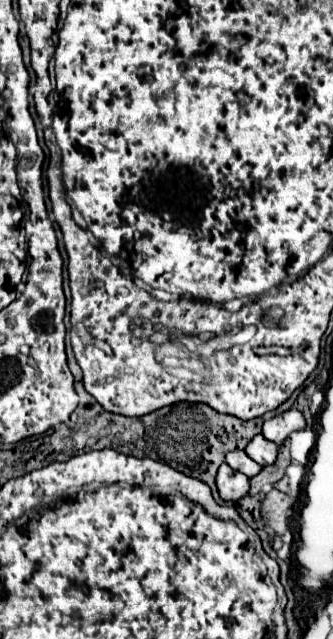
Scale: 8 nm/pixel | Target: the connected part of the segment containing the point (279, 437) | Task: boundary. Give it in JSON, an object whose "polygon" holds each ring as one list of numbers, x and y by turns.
{"polygon":[[291,408,283,414,277,414,269,420,265,420,263,424,263,436,271,442,275,442,277,446,281,446,285,442,285,438,295,432,295,430,303,430,305,428,305,418,299,410]]}

